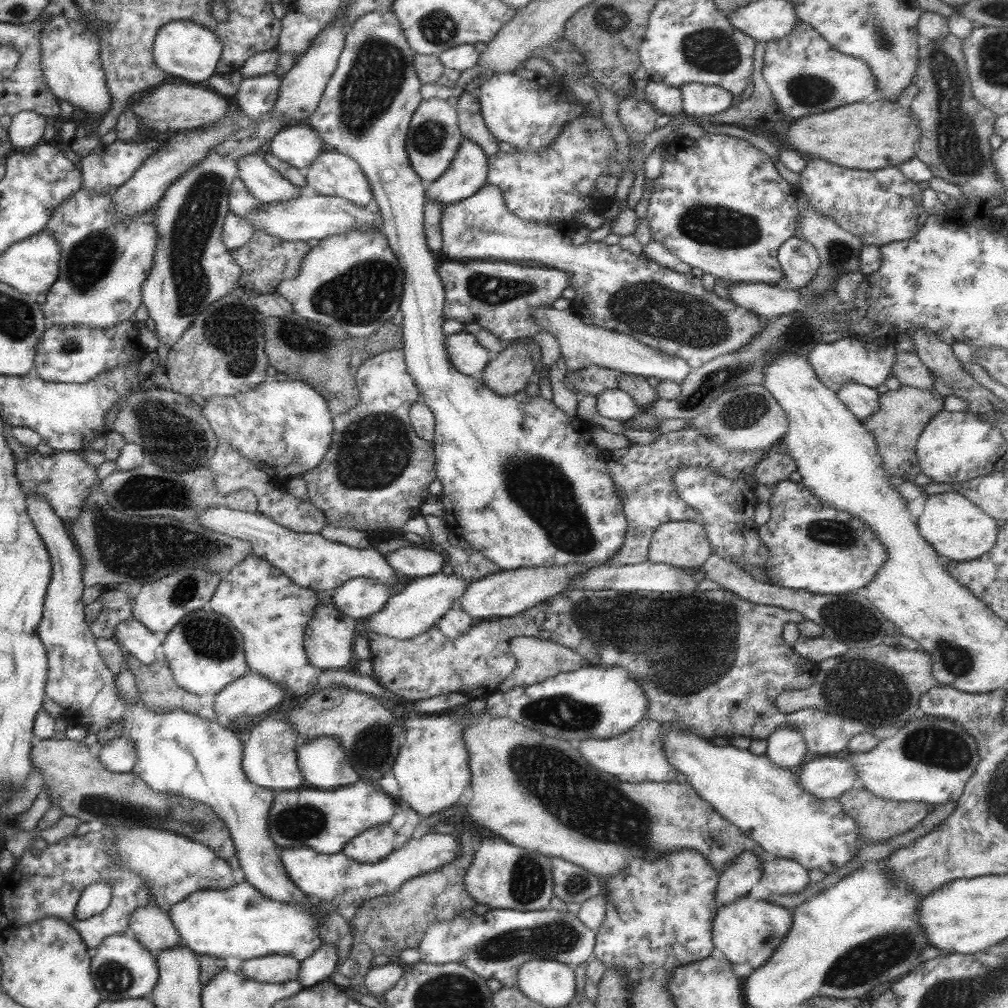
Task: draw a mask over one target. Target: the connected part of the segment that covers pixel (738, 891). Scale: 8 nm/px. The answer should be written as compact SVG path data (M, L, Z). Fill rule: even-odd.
M742 852L732 866L720 873L715 889L717 908L736 902L751 893L763 874L760 862L758 856L752 852Z

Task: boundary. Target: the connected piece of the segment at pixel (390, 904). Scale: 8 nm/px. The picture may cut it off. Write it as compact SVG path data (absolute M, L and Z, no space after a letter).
M464 830L464 834L458 836L460 840L460 855L448 865L437 868L432 873L421 875L408 880L403 886L386 896L372 898L357 908L355 915L349 921L352 927L352 960L358 962L358 973L350 978L349 986L362 990L364 976L372 968L372 959L375 956L397 956L407 948L417 948L428 926L432 926L434 920L444 922L452 920L464 910L470 910L476 906L476 899L468 894L465 889L464 876L470 863L472 863L472 830Z

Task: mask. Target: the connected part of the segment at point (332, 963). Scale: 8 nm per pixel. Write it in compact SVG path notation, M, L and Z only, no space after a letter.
M322 943L312 956L300 962L297 981L304 987L311 987L328 979L336 970L338 960L336 946Z

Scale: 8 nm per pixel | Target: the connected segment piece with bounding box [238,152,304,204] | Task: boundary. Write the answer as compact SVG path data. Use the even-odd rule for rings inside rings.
M261 152L246 154L246 156L239 158L238 177L261 204L286 202L286 200L292 200L304 192L284 175L274 170L264 160Z

